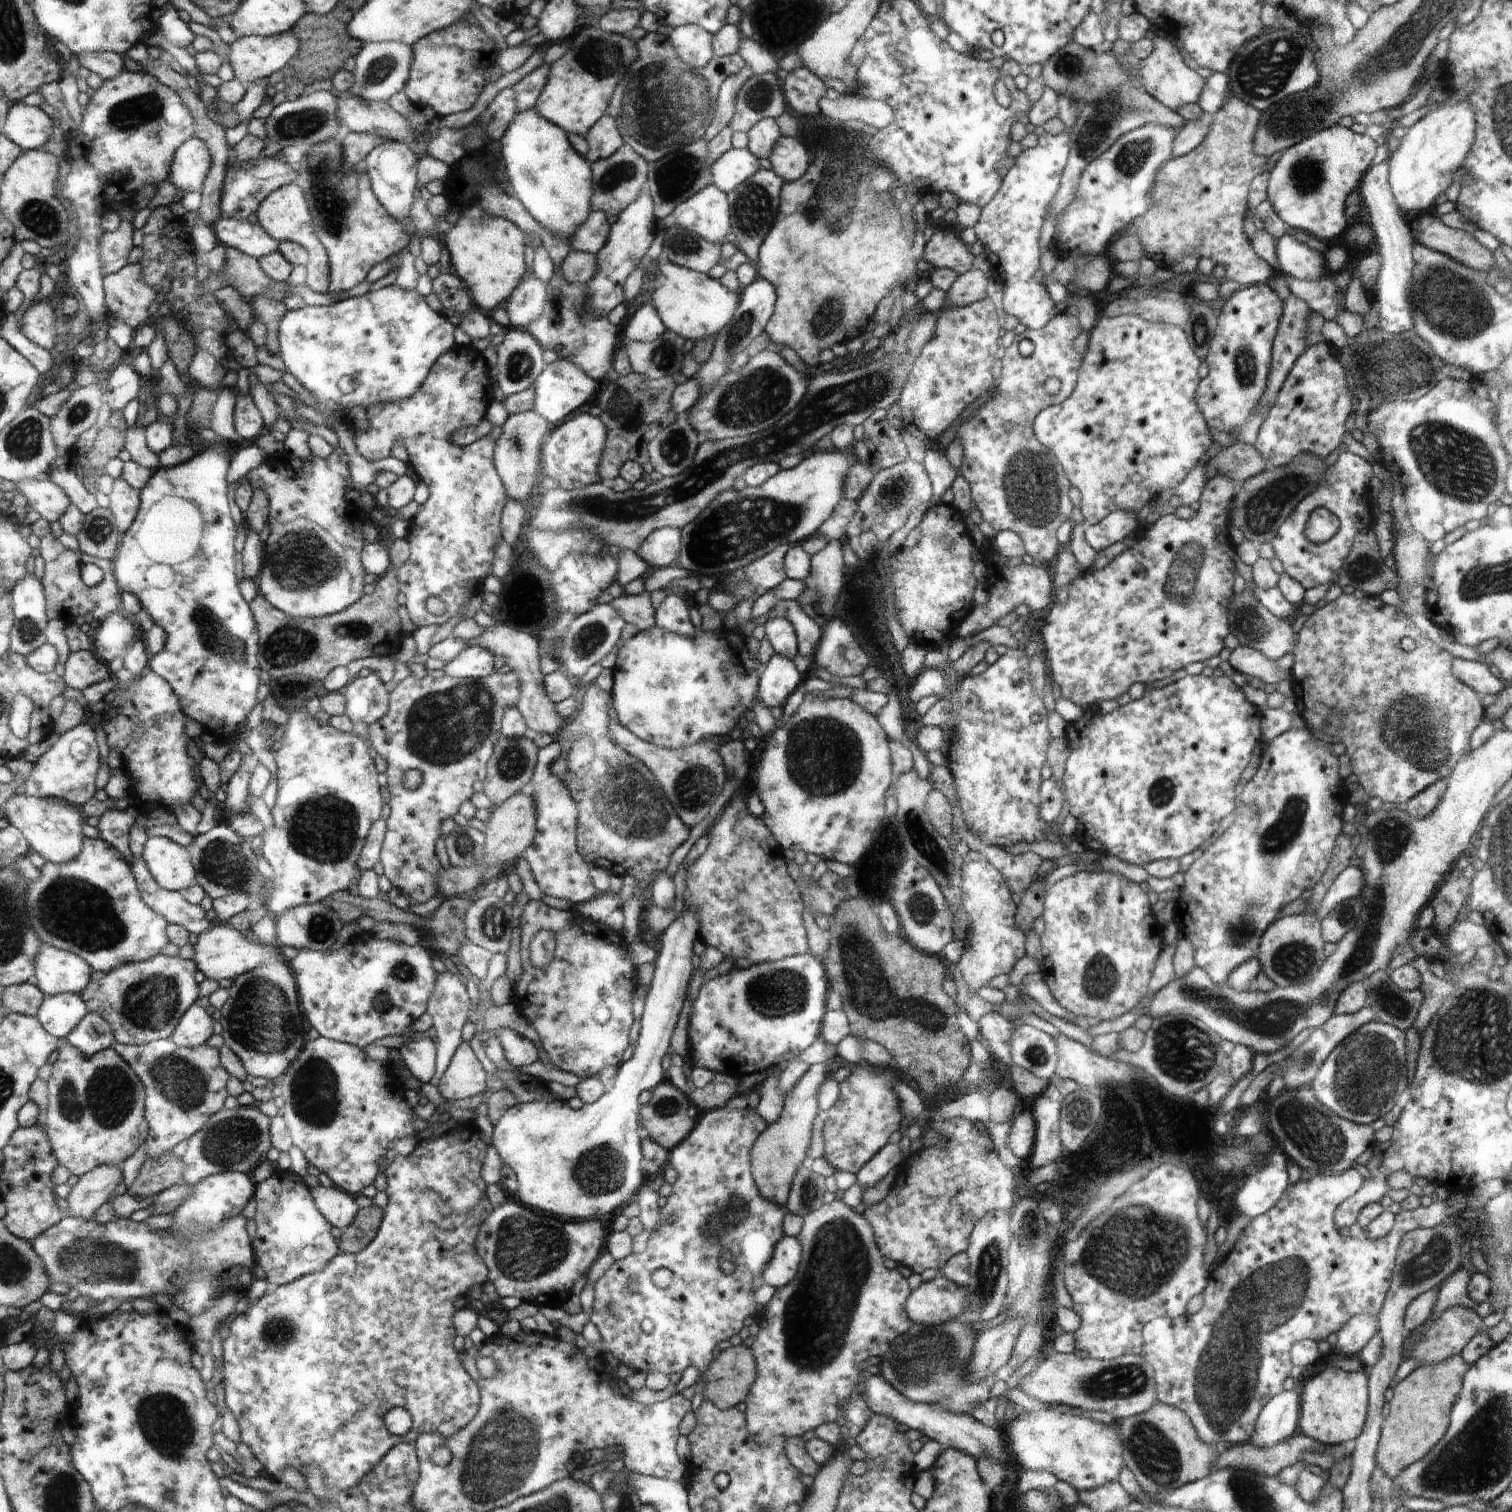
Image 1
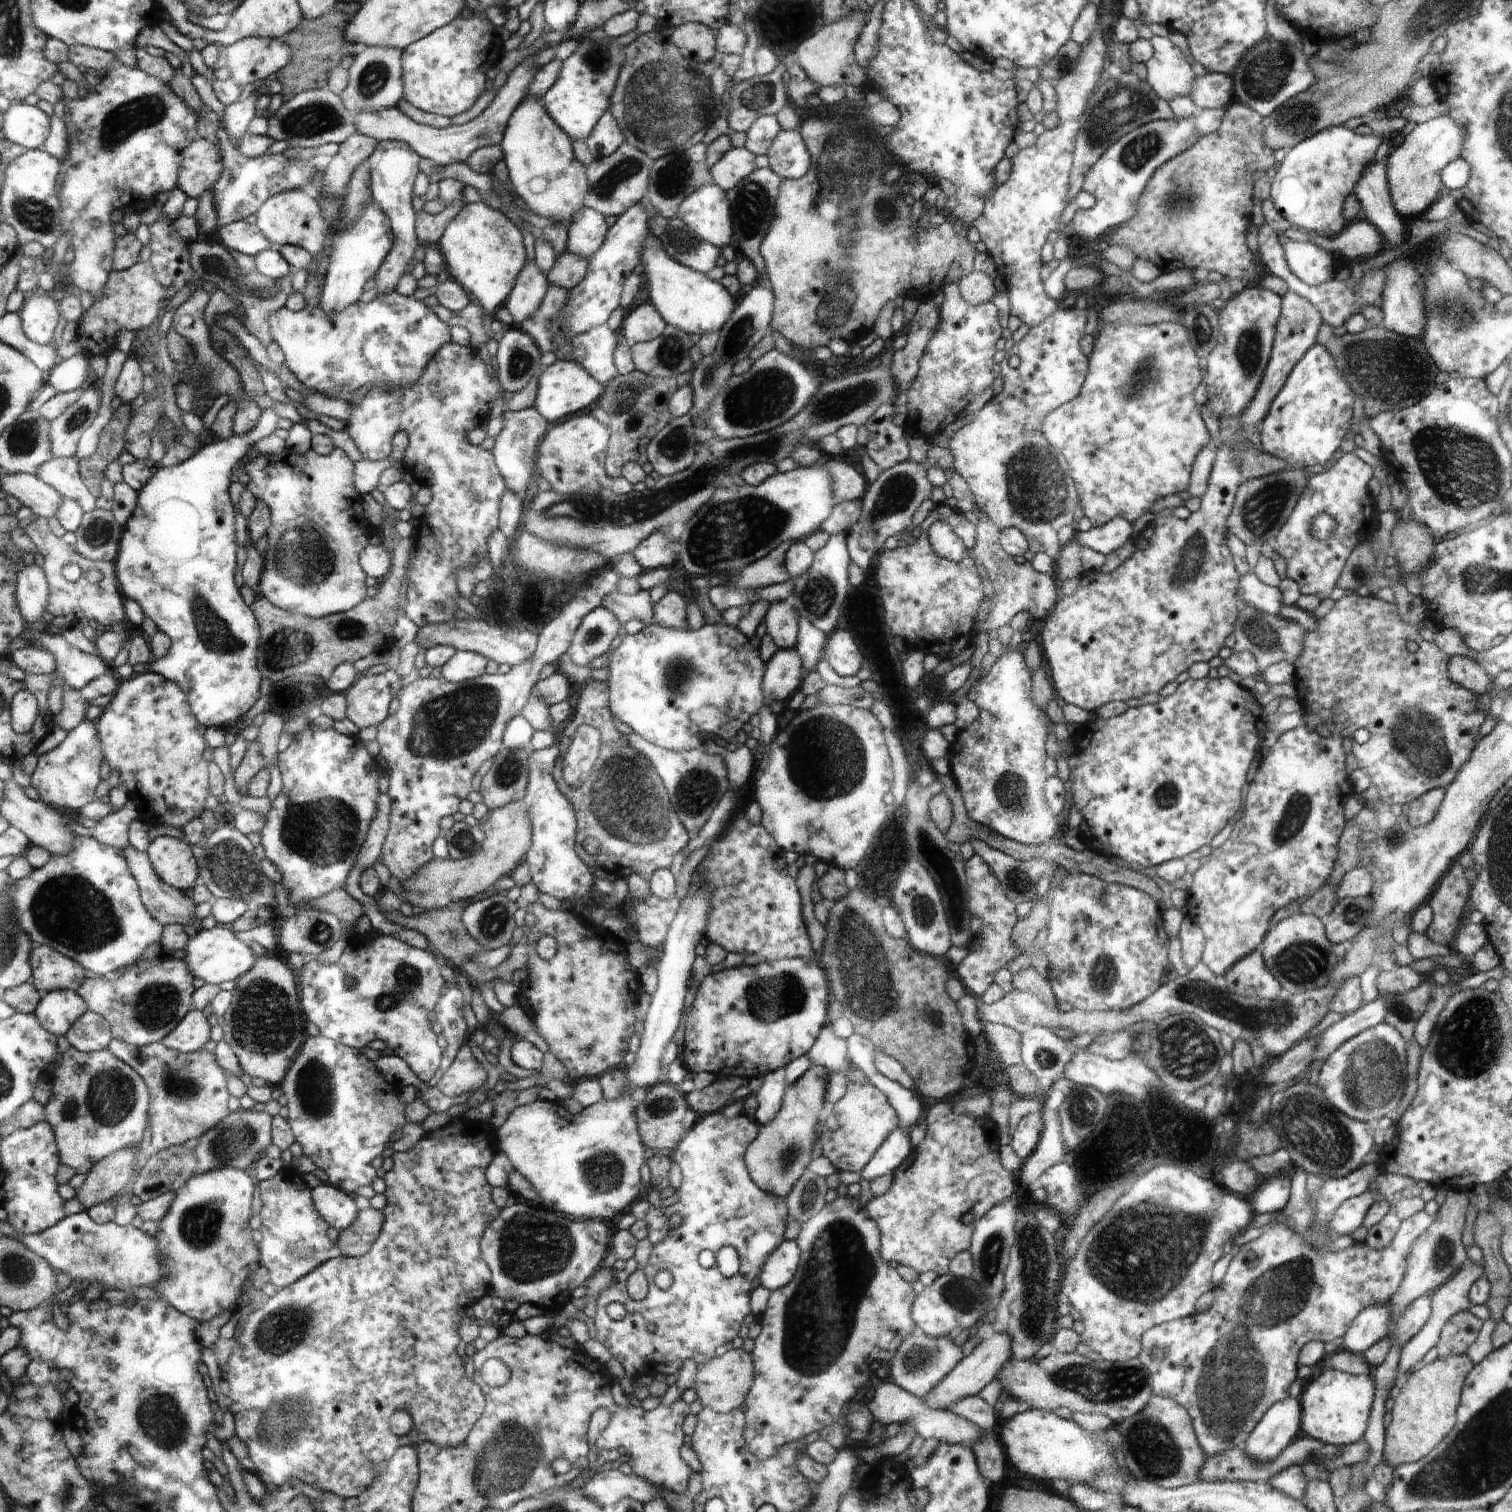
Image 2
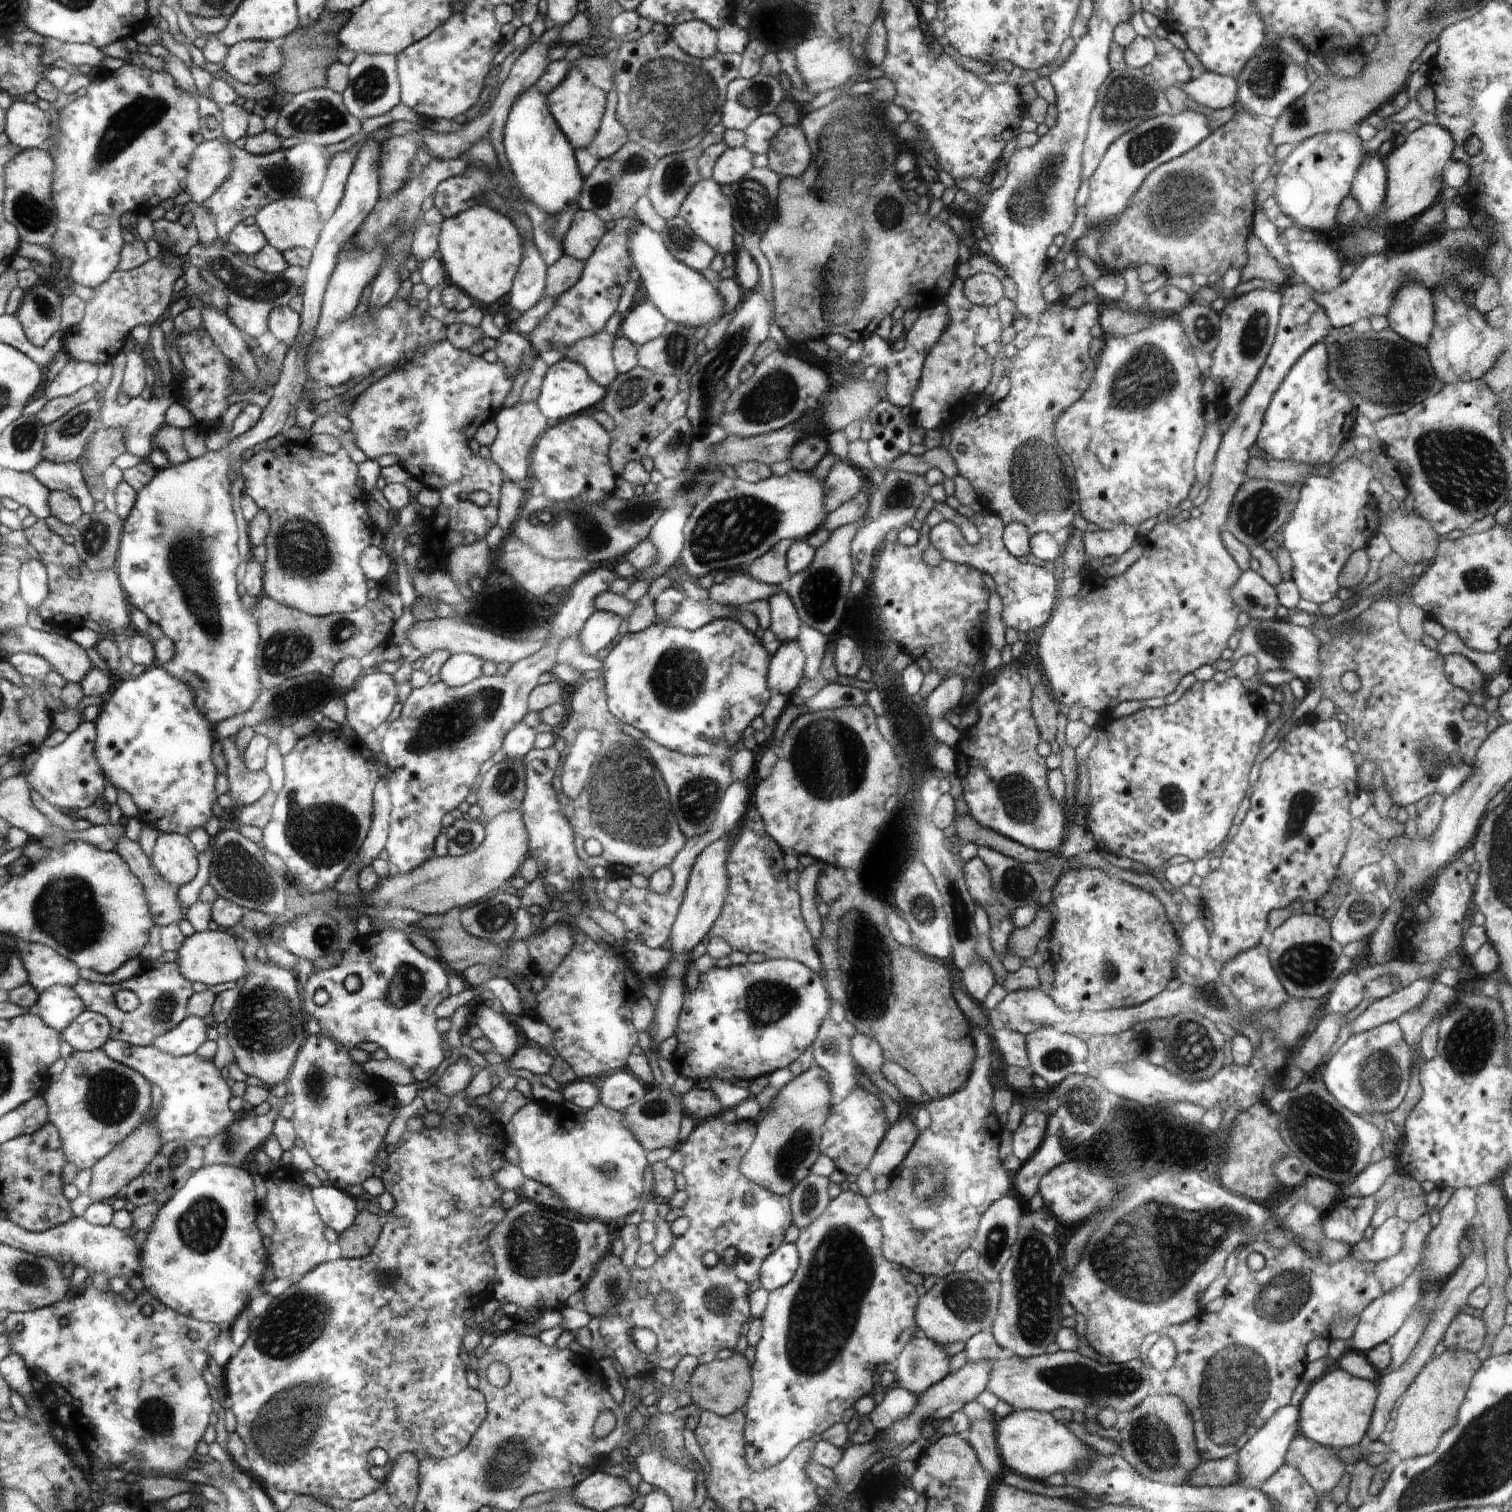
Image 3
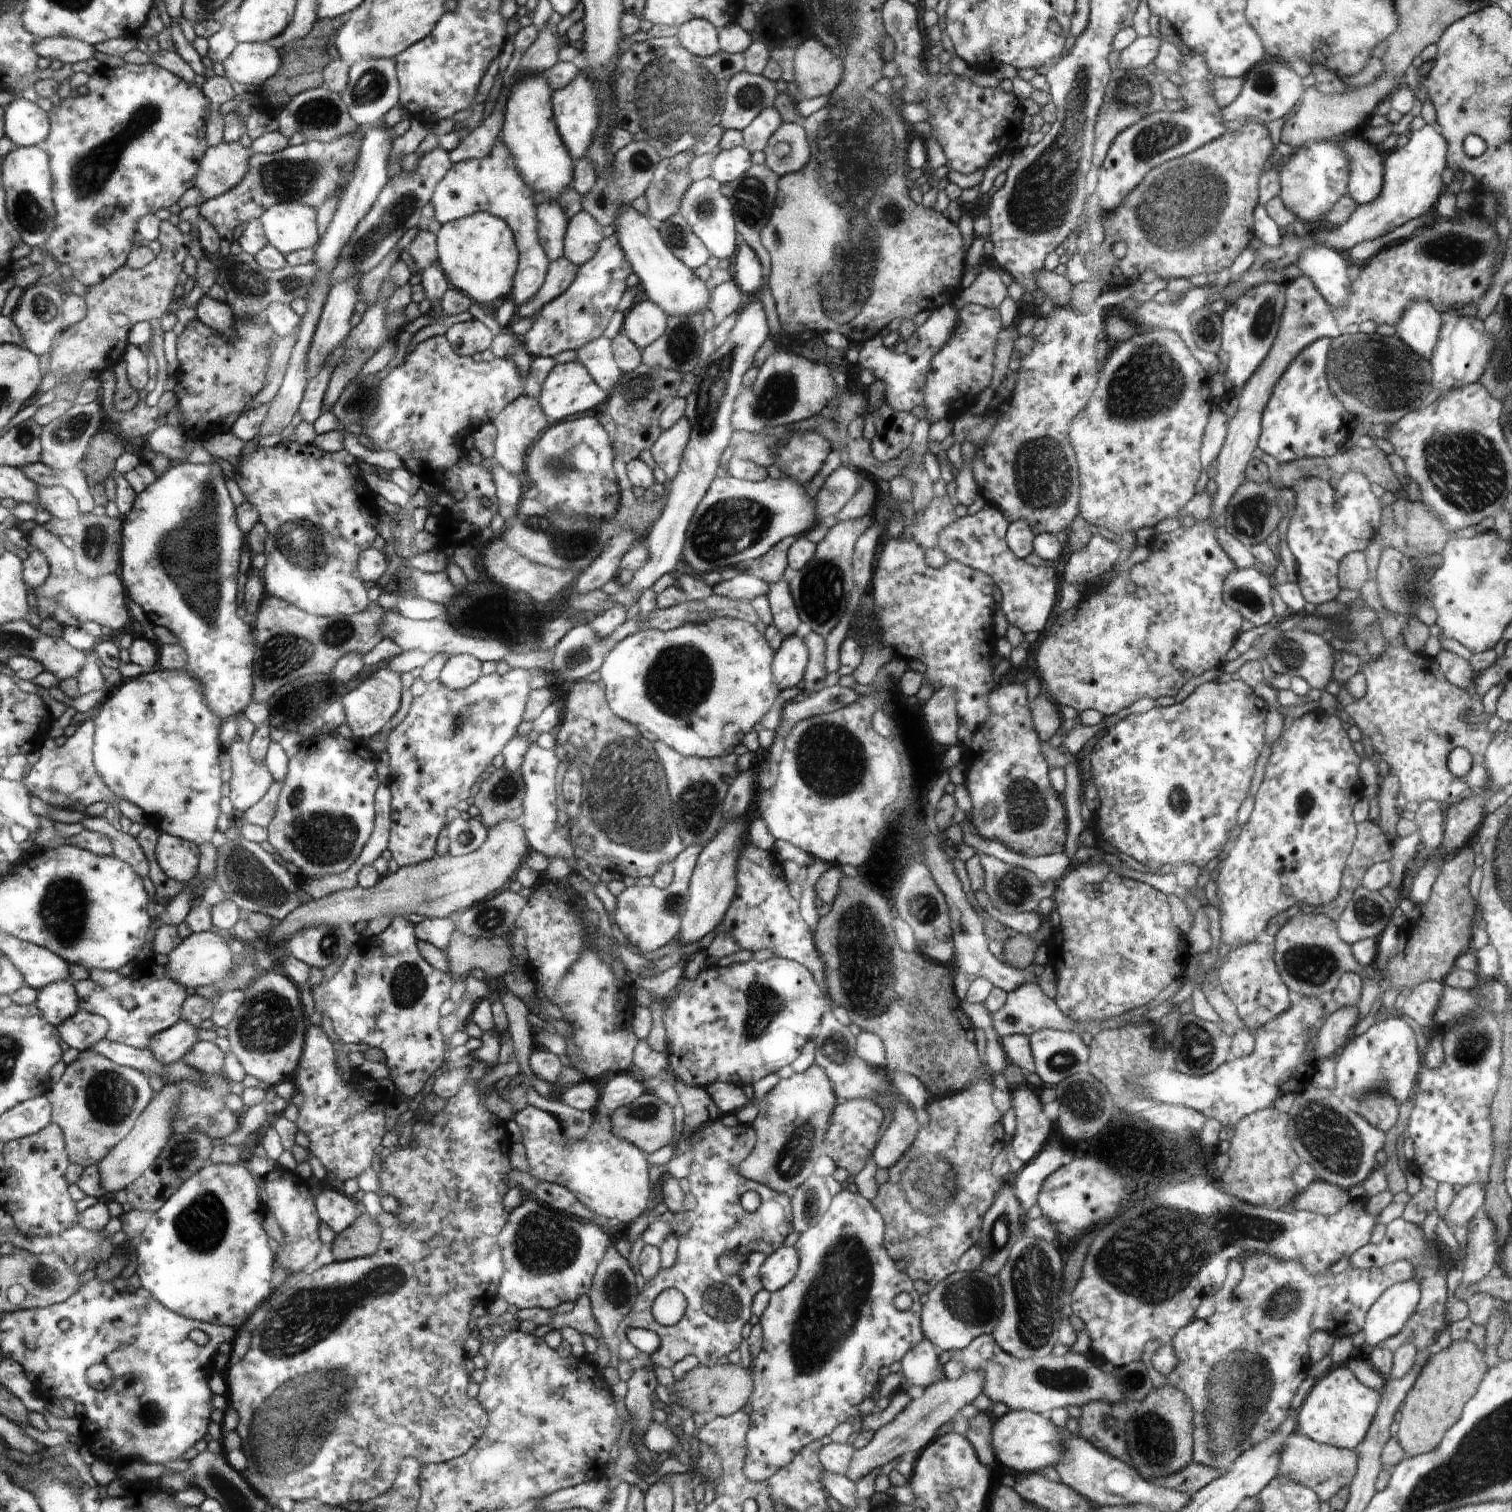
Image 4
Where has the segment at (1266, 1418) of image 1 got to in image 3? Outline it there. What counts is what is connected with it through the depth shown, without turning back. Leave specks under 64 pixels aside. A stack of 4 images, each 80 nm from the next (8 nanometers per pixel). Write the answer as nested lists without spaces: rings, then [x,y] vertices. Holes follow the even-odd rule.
[[[1288,1405],[1279,1408],[1261,1427],[1252,1438],[1237,1452],[1237,1468],[1239,1482],[1244,1487],[1258,1489],[1265,1480],[1268,1480],[1282,1465],[1290,1448],[1292,1439],[1299,1434],[1299,1407]]]

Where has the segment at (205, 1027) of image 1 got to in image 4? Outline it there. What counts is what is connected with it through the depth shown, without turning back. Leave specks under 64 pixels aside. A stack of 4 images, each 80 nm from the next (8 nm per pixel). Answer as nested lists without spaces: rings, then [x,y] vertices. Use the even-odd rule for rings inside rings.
[[[180,1020],[152,1038],[150,1049],[166,1065],[178,1062],[197,1042],[197,1028],[193,1023]]]

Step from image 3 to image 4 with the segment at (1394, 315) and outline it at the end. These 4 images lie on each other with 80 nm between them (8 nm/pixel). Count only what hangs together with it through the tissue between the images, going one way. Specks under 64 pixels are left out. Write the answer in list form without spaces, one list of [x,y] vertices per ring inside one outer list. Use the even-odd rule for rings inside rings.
[[[1418,301],[1394,325],[1396,335],[1410,345],[1414,352],[1420,353],[1431,362],[1440,338],[1443,318],[1427,301]]]

